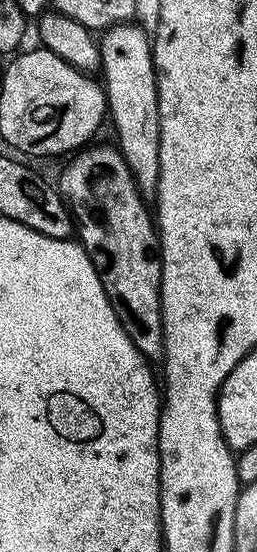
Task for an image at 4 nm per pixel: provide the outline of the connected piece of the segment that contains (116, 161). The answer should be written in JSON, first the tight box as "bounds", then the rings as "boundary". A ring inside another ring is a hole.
{"bounds":[55,144,165,363],"boundary":[[[90,144],[88,147],[82,148],[75,156],[72,156],[65,170],[58,175],[57,179],[55,178],[55,186],[73,218],[76,240],[84,247],[91,259],[91,263],[97,268],[97,274],[103,283],[103,291],[107,295],[107,299],[111,303],[111,307],[115,311],[115,315],[119,319],[123,331],[127,331],[131,343],[135,343],[135,347],[145,358],[153,363],[156,363],[156,361],[160,362],[165,355],[165,344],[163,343],[163,319],[161,318],[161,254],[159,252],[159,234],[155,224],[155,217],[151,212],[150,206],[149,209],[145,206],[148,205],[146,198],[141,196],[140,189],[136,185],[136,180],[133,178],[131,167],[125,162],[121,150],[112,144],[111,146],[97,144]]]}

